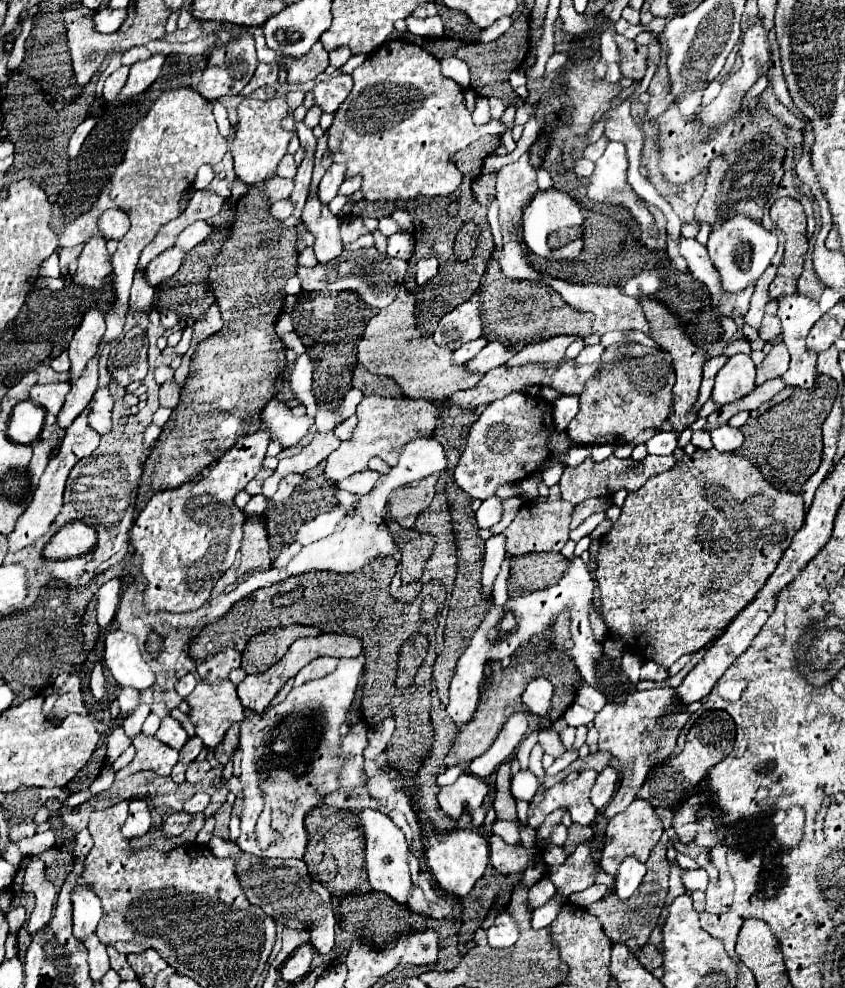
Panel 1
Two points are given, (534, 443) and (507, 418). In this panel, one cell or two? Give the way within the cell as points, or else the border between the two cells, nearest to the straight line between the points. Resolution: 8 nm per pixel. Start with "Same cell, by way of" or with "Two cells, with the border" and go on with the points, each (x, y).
Same cell, by way of (539, 435)

